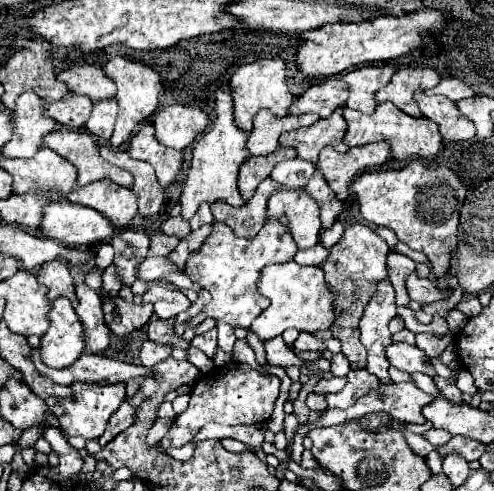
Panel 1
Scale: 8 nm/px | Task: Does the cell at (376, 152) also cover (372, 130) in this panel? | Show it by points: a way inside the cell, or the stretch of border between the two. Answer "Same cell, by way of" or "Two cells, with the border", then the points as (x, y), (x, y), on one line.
Two cells, with the border (350, 148), (368, 145), (371, 143), (387, 142), (388, 146), (390, 147), (391, 157)

